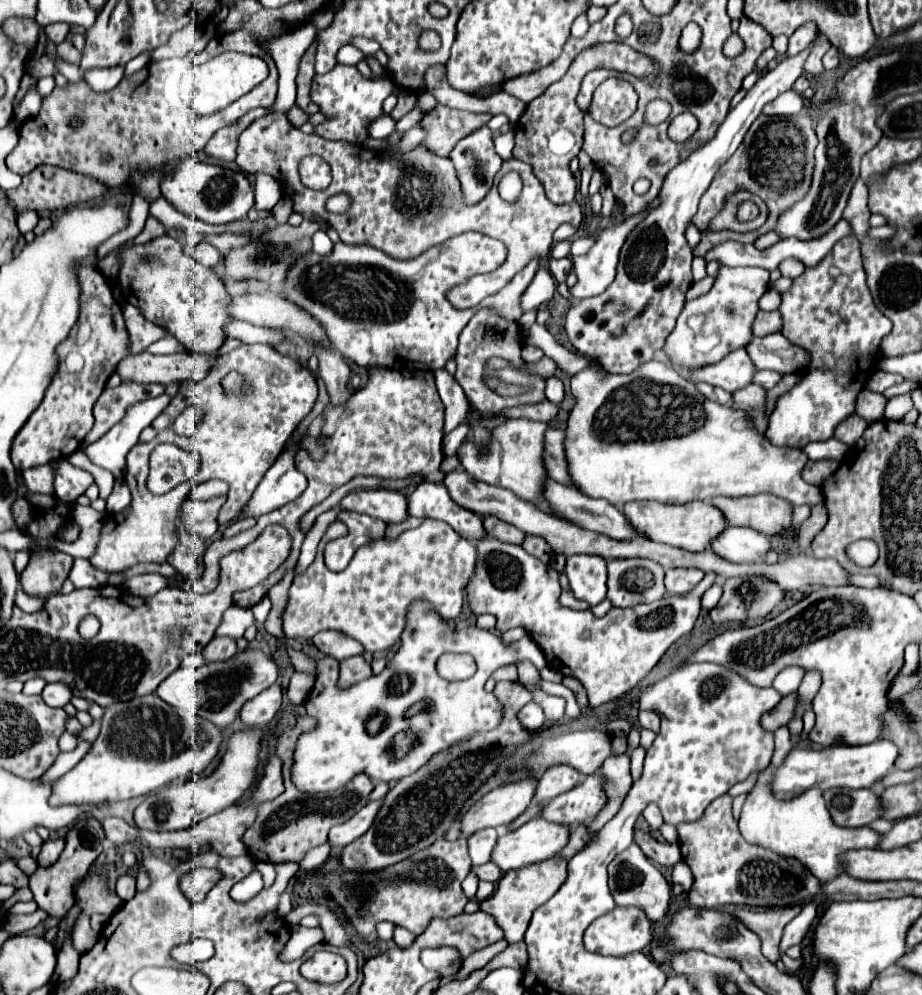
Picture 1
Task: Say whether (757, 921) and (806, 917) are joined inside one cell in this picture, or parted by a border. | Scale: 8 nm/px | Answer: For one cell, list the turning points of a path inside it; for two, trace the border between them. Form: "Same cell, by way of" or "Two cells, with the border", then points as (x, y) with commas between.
Two cells, with the border (782, 954), (780, 942), (784, 928), (800, 914), (803, 905)

